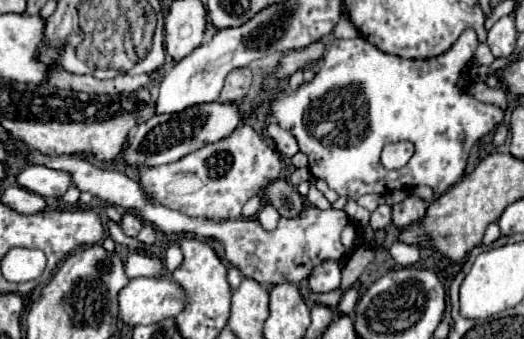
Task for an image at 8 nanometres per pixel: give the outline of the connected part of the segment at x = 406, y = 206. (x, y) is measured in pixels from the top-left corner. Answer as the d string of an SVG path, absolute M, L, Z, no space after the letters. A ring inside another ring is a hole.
M409 196L407 200L403 200L403 202L399 202L391 208L393 224L399 226L399 228L405 228L409 224L417 224L417 222L423 220L425 210L427 210L427 204L421 198Z

